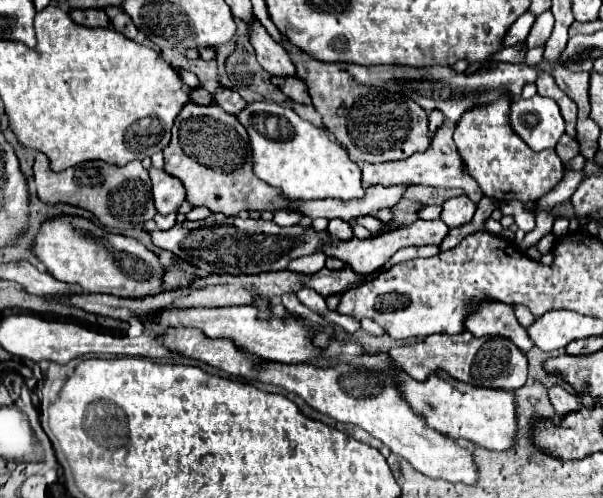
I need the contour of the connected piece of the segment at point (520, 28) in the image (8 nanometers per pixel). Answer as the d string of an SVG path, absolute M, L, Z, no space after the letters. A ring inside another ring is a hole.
M525 12L525 14L521 14L515 22L513 22L513 26L511 26L511 30L507 32L507 36L505 36L505 46L515 46L515 44L523 44L525 42L525 38L527 38L527 34L529 34L529 30L531 30L531 24L535 22L535 14L533 12Z

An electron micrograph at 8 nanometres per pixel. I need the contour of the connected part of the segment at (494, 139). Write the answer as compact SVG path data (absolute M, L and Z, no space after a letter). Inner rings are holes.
M503 94L495 102L489 102L487 106L475 106L475 110L467 110L467 114L463 114L463 118L459 118L455 126L453 140L457 144L459 156L463 158L467 172L471 174L471 178L475 178L485 196L497 202L503 200L519 200L523 204L537 202L541 196L545 196L561 182L565 174L565 164L561 162L555 150L533 152L511 130L511 122L507 122L511 102L513 102L511 94Z

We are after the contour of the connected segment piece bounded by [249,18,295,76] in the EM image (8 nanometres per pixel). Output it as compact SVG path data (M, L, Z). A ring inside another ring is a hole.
M253 18L249 24L249 40L251 40L251 46L255 48L257 62L269 74L277 74L277 76L295 74L295 66L291 64L287 52L269 36L269 32L261 26L261 22L257 18Z

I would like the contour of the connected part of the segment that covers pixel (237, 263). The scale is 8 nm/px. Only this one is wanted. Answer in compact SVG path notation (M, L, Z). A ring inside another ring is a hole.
M211 214L209 218L197 222L185 220L175 224L171 230L153 230L151 238L155 246L171 250L175 256L185 258L207 274L277 272L287 268L287 262L323 250L323 246L333 240L329 230L317 232L313 226L303 228L301 224L293 224L289 228L281 228L273 220L253 220L225 214Z

